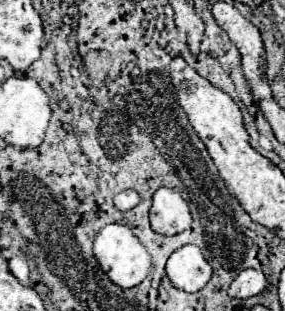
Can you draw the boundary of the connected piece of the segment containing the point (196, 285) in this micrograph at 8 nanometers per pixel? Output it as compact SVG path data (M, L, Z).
M188 244L178 248L168 258L166 274L176 288L184 292L198 292L208 284L212 276L212 268L202 256L200 248L194 244Z

